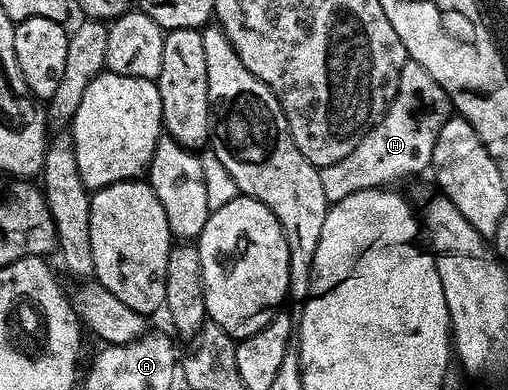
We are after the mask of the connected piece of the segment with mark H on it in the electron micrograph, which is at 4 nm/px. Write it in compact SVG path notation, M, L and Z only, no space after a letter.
M406 57L398 67L394 85L384 98L384 105L380 122L365 133L358 145L354 145L354 153L342 157L342 161L334 165L320 168L322 190L329 204L366 189L387 188L403 175L416 175L431 168L438 133L442 133L442 125L446 125L454 111L450 97L442 93L434 77L430 77L430 73L426 73L418 61Z

